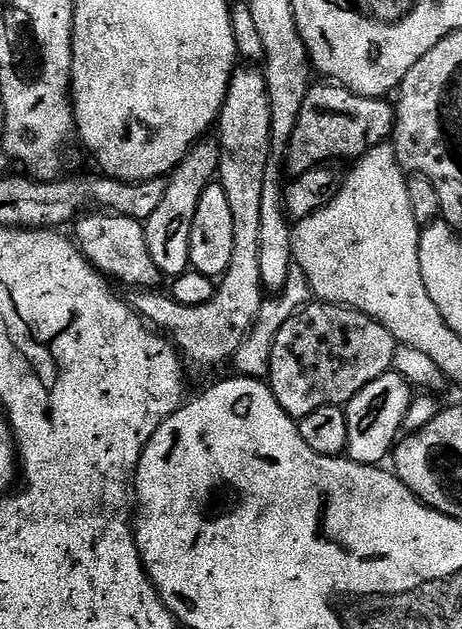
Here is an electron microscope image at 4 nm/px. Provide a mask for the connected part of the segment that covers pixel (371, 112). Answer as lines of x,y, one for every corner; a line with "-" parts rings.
322,81
322,84
311,86
310,92
304,97
304,105
300,109
300,117
296,129
290,138
290,144
286,146
284,156
284,171
287,176
303,175
312,169
323,165
333,164
333,159
350,159
356,161
364,153
376,149
376,145
387,142
394,133
394,120
396,107
393,102
385,98
368,99
352,93
346,87
340,87
330,81

